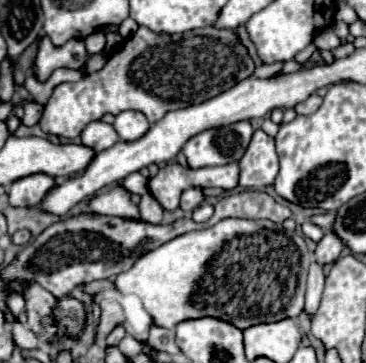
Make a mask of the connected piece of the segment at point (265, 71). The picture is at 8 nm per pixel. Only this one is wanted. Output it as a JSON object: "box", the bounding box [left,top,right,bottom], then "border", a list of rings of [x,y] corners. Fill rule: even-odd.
{"box":[254,62,282,78],"border":[[[278,62],[278,64],[258,64],[256,70],[254,70],[254,76],[256,76],[256,78],[270,78],[270,76],[274,76],[280,68],[282,68],[282,62]]]}

